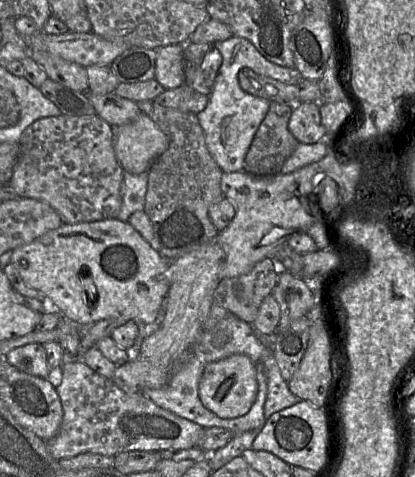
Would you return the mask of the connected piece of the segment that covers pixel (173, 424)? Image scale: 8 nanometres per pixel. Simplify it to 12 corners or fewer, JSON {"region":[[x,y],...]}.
{"region":[[64,361],[47,441],[83,453],[179,451],[205,428]]}

